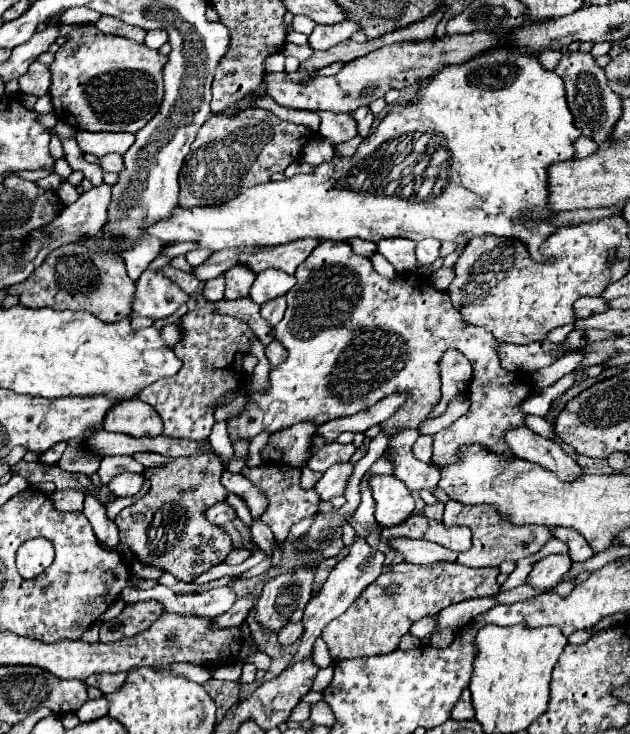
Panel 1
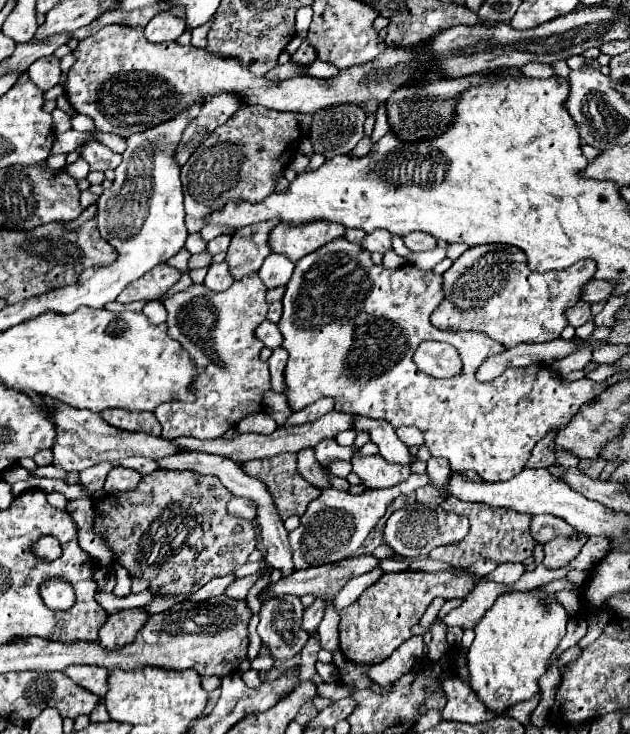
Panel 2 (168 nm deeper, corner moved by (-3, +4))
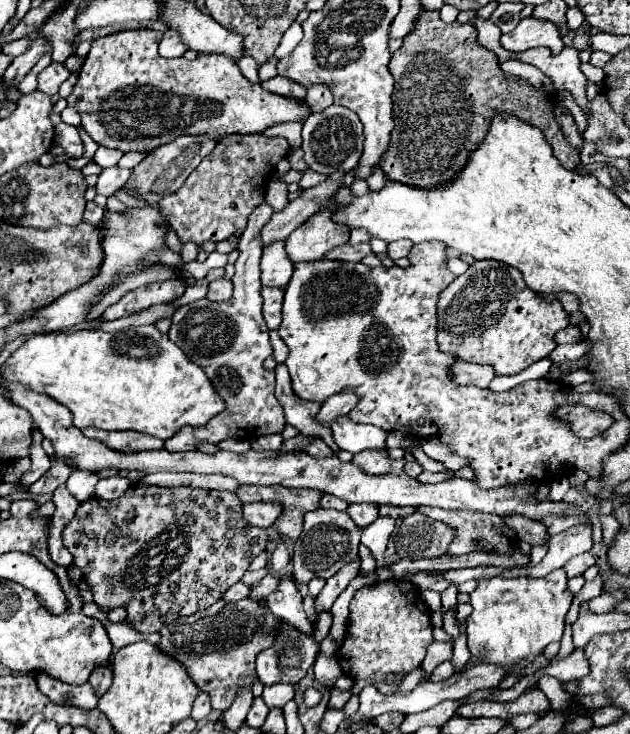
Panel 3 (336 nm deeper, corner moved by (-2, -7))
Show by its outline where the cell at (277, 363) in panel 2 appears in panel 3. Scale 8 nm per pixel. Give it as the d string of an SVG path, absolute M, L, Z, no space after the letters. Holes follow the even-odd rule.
M284 364L276 366L276 396L280 400L280 404L284 406L286 412L286 422L294 428L300 430L300 434L304 436L318 436L320 440L324 440L334 454L340 452L340 448L334 444L332 438L332 430L328 426L322 426L316 420L316 414L320 410L320 402L310 402L310 400L302 400L294 394L292 390L292 382L290 382L290 374L288 368Z

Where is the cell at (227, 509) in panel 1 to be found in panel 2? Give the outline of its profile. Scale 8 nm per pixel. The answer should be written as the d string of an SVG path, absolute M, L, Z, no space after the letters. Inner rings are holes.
M231 497L227 503L227 513L241 517L241 519L253 519L255 517L255 503L241 499L241 497Z

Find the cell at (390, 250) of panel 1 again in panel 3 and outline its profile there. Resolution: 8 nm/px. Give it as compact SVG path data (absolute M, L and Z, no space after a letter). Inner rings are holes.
M344 244L338 248L332 248L328 254L324 254L324 260L342 260L342 262L360 262L366 254L370 254L370 246L368 244Z

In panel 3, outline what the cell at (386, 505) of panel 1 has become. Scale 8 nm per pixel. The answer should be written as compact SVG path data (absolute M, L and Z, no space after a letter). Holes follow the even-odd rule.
M364 450L354 454L352 464L360 466L370 474L402 474L406 460L394 460L388 456L388 450Z

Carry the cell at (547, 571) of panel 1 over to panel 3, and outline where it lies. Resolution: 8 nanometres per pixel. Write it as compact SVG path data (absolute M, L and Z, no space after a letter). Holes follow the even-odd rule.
M590 524L572 526L566 532L550 538L548 554L540 564L526 568L526 574L532 578L542 578L552 570L562 568L570 558L588 552L590 548L592 548L592 526Z

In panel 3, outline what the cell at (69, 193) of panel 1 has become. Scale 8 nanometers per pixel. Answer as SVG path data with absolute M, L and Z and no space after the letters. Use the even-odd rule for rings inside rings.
M88 202L86 204L86 212L84 212L84 220L86 222L96 226L102 220L102 216L104 216L104 210L100 206L96 206L96 202Z

